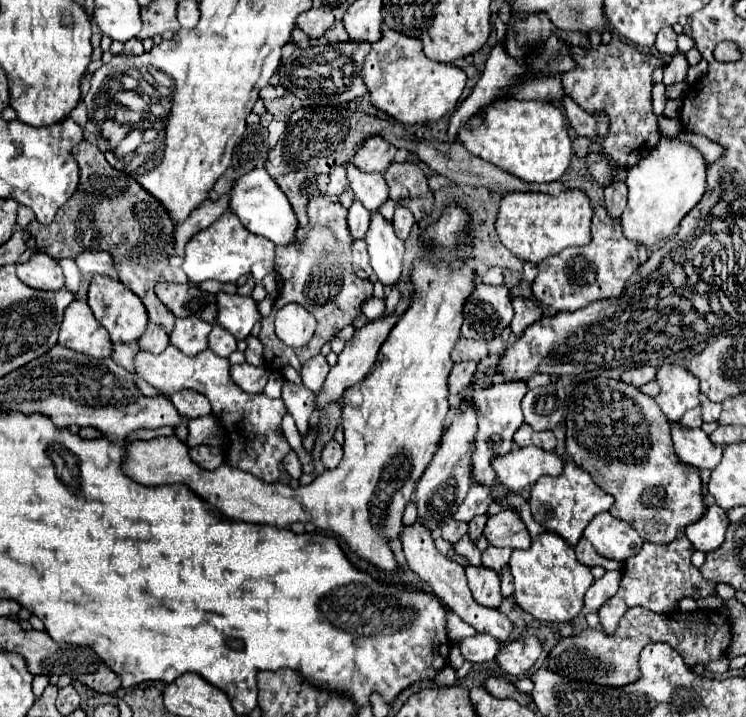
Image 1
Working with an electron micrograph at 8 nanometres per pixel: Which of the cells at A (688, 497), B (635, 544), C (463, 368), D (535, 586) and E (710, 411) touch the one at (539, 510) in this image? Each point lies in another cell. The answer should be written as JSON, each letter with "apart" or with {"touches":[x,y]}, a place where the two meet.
{"A":{"touches":[594,481]},"B":{"touches":[591,519]},"C":"apart","D":{"touches":[561,537]},"E":"apart"}

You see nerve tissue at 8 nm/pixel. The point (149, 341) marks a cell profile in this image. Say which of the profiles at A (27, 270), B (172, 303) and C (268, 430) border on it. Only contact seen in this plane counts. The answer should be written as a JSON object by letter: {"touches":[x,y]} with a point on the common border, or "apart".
{"A":"apart","B":"apart","C":{"touches":[152,352]}}

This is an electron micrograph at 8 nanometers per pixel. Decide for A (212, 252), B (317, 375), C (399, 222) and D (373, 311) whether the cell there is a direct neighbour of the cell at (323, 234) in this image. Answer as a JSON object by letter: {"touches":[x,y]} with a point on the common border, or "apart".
{"A":{"touches":[274,253]},"B":{"touches":[307,361]},"C":"apart","D":{"touches":[363,301]}}

